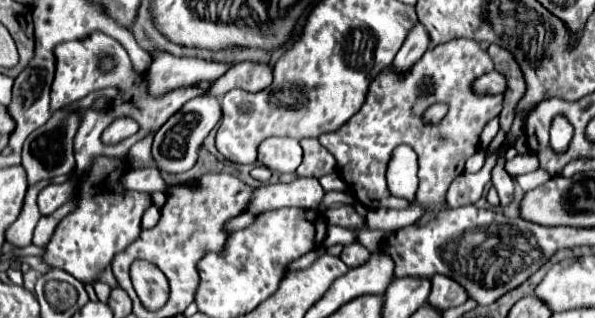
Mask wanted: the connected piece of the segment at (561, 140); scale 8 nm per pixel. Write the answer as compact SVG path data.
M561 115L556 116L550 127L550 144L555 152L563 152L569 146L574 129L568 120Z

